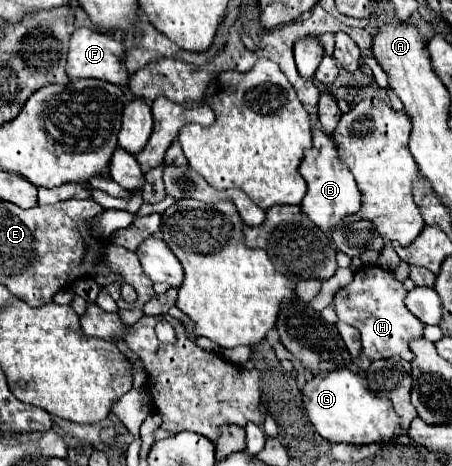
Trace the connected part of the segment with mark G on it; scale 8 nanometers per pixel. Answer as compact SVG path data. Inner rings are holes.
M337 369L331 373L317 373L309 379L301 391L303 407L309 421L317 433L331 443L349 443L349 445L367 445L367 443L385 443L393 441L401 431L399 417L393 411L387 397L379 397L367 391L365 379L349 369Z

